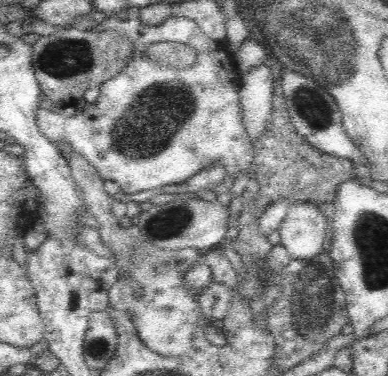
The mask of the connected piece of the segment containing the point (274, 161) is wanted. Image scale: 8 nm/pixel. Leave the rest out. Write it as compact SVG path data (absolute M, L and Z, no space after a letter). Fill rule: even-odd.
M275 89L273 95L273 111L271 121L265 127L265 133L257 139L253 147L253 163L249 167L249 177L257 177L259 191L255 199L243 207L241 217L237 219L239 225L239 237L233 241L235 251L243 257L245 263L257 261L257 267L261 267L267 253L275 247L269 237L259 233L259 217L279 201L287 203L313 203L319 209L325 205L333 205L337 197L337 189L347 179L357 177L357 167L349 159L339 159L333 155L325 155L317 151L303 135L299 135L291 123L291 115L285 105L285 97L281 89Z

